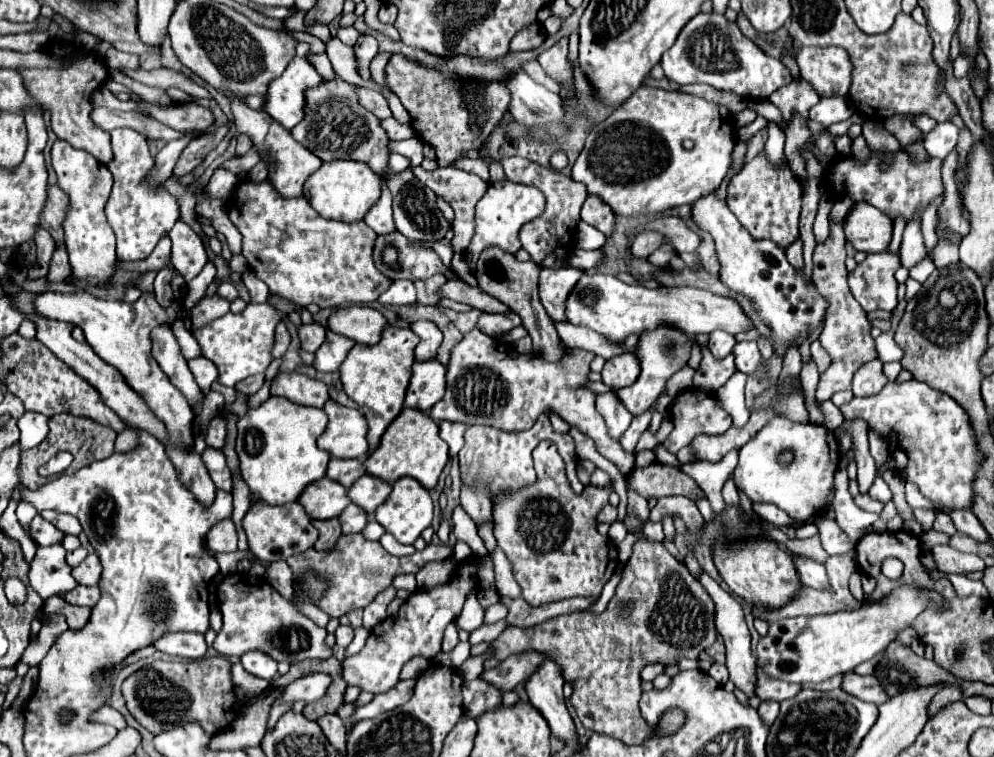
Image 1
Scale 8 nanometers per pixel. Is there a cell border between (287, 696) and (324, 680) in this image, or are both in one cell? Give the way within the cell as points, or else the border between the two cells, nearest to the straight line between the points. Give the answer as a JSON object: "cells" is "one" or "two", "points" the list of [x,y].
{"cells":"one","points":[[309,682]]}

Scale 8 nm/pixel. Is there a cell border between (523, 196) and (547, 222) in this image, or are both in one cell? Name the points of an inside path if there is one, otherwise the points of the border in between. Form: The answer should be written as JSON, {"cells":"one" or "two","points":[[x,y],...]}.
{"cells":"two","points":[[511,181],[521,183],[522,185],[534,186],[545,197],[545,209],[542,211],[542,214],[524,226]]}

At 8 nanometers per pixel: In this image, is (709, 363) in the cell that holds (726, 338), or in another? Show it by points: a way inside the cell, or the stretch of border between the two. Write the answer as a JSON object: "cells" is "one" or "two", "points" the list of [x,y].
{"cells":"two","points":[[709,334],[708,349],[717,360],[722,360],[731,354]]}

